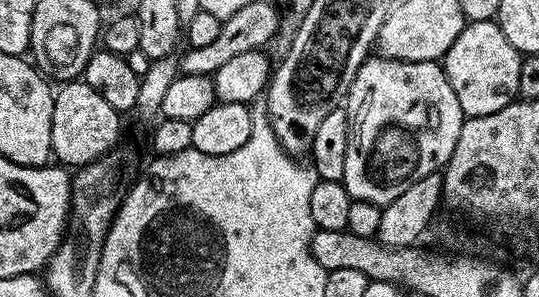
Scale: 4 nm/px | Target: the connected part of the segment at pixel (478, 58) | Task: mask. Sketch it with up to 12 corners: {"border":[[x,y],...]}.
{"border":[[494,20],[466,22],[443,60],[467,117],[518,98],[517,51]]}

